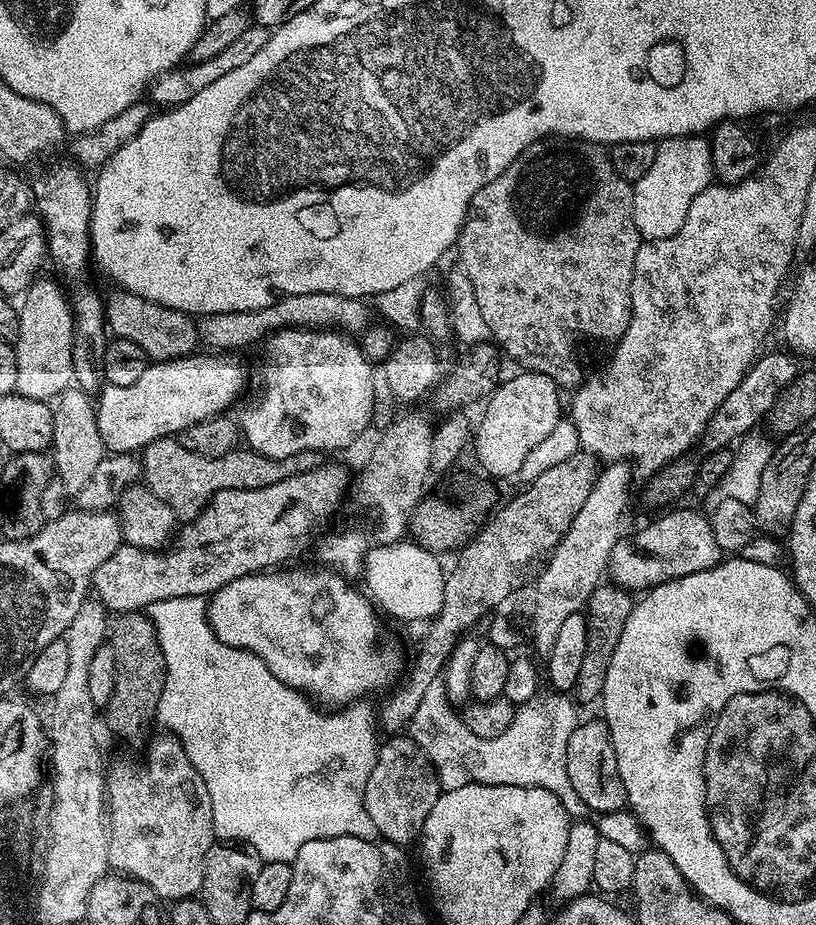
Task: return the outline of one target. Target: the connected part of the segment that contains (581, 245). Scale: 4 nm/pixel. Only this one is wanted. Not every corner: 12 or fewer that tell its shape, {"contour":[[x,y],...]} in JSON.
{"contour":[[545,138],[460,227],[488,335],[575,390],[632,317],[633,181]]}

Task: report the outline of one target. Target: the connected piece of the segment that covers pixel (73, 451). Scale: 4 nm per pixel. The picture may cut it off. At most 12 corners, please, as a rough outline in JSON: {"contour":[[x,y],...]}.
{"contour":[[93,397],[54,404],[55,479],[75,494],[106,460]]}

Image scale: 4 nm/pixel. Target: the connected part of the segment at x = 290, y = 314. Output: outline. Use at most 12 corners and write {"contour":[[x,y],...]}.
{"contour":[[294,294],[270,306],[198,320],[201,345],[220,354],[284,328],[359,334],[363,299]]}

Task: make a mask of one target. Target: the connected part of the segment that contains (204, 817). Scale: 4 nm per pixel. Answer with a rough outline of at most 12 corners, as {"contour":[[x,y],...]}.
{"contour":[[175,736],[107,769],[108,863],[167,902],[218,837]]}

